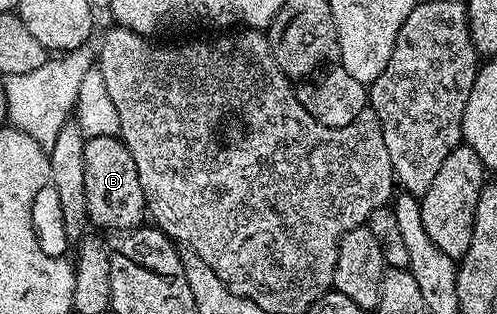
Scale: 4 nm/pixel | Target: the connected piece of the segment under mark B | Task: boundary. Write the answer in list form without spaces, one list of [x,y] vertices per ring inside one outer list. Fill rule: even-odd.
[[[101,135],[86,138],[85,203],[88,222],[92,226],[100,225],[106,231],[138,229],[144,224],[147,204],[141,191],[141,179],[137,179],[137,163],[133,163],[133,155],[122,137]]]

